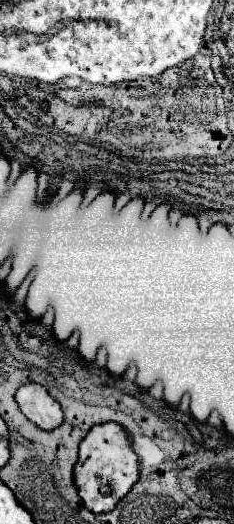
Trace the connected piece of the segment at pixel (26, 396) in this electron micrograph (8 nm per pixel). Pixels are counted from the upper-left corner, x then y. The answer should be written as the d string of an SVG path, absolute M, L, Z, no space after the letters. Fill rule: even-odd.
M38 383L22 385L16 391L16 401L22 413L44 431L52 431L54 427L60 427L60 423L64 421L64 413L58 401L48 393L46 387Z

